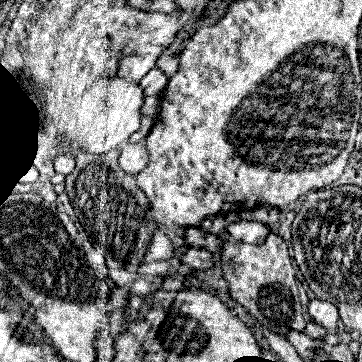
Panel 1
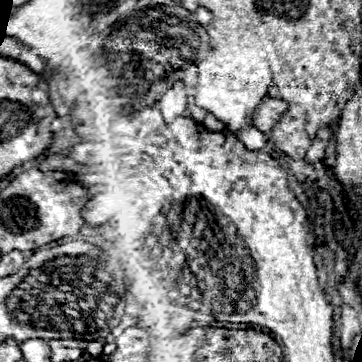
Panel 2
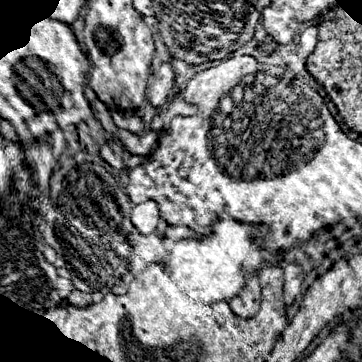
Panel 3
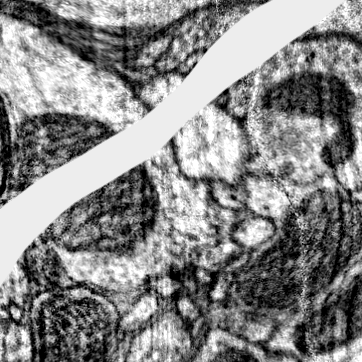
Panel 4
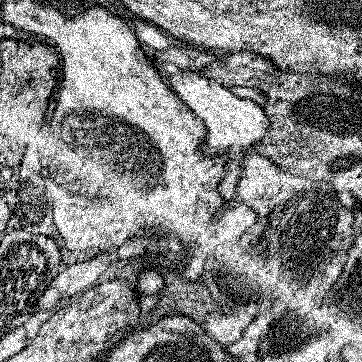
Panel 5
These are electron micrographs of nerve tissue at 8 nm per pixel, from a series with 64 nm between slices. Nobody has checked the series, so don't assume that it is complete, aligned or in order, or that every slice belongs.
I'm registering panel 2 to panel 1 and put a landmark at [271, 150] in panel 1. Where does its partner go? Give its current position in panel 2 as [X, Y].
[174, 232]

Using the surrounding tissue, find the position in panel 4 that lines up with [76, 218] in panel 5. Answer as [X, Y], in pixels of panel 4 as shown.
[101, 269]

